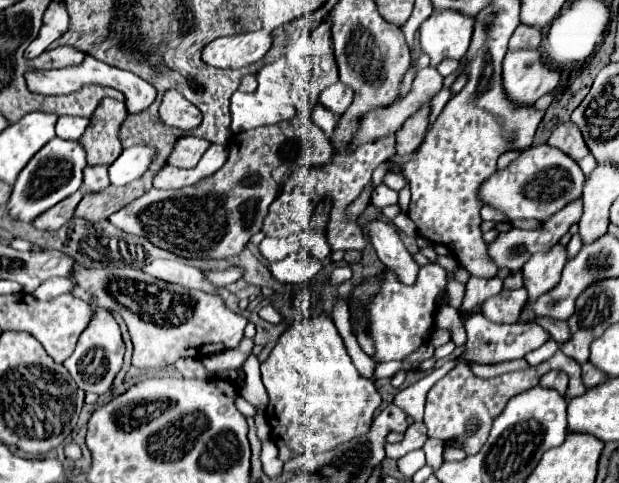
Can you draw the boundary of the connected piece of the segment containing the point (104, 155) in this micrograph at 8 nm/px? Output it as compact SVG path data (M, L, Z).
M104 98L92 114L92 126L80 138L80 144L86 148L88 164L112 164L120 156L120 138L118 130L126 120L128 112L124 102Z

